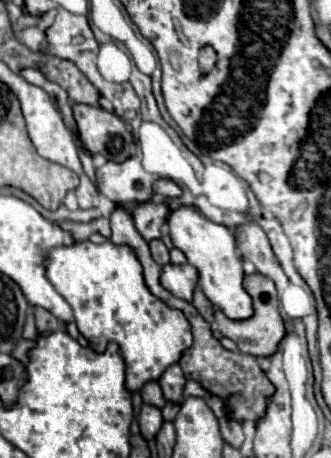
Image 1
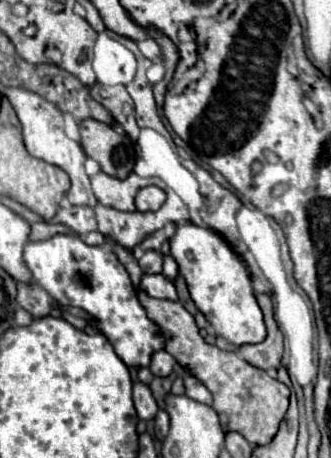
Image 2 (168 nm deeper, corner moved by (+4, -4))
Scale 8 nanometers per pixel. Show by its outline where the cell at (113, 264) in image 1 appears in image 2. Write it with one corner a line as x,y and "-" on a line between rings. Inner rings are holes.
55,234
49,240
27,242
23,260
33,280
39,282
55,302
61,306
83,308
95,316
95,322
89,324
109,338
127,366
149,366
151,352
163,348
163,334
159,334
159,326
147,318
139,304
125,266
113,252
105,252
103,248
105,246
89,246
81,238

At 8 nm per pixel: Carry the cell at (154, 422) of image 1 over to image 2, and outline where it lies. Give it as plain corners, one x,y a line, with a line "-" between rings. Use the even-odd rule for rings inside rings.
139,380
133,384
133,402
141,420
151,420
159,410
151,388

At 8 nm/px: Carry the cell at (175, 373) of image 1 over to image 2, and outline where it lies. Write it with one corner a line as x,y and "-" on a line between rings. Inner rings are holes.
157,350
157,352
153,352
153,356
151,356
149,370
151,370
155,376
169,376
169,374
173,372
173,364
175,364
175,358
173,358
167,350

